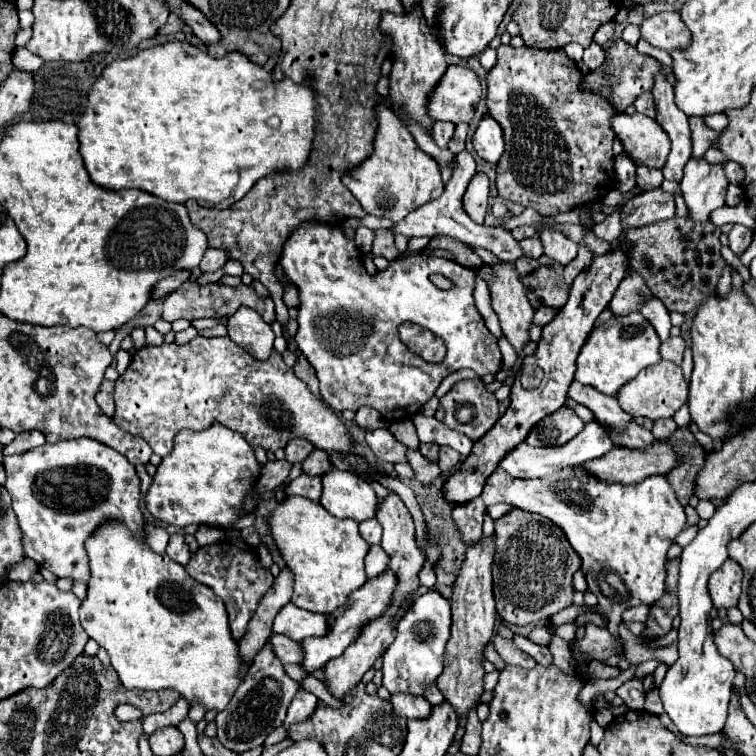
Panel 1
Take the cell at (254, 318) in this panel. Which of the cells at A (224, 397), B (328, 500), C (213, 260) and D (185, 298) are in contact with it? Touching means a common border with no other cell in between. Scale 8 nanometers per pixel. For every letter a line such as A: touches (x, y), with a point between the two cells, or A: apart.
A: touches (247, 352)
B: apart
C: apart
D: touches (251, 309)

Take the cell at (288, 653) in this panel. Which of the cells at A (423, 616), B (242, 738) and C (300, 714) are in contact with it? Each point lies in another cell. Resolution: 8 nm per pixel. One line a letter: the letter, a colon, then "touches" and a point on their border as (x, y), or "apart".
A: apart
B: touches (275, 653)
C: apart

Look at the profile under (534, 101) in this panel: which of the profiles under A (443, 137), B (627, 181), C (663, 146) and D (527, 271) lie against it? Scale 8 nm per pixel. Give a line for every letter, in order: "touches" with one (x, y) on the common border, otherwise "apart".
A: apart
B: touches (614, 173)
C: touches (611, 124)
D: apart

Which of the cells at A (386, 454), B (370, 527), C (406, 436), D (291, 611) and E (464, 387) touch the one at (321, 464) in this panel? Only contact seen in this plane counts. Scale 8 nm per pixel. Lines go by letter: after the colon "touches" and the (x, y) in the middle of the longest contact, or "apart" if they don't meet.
A: apart
B: apart
C: apart
D: apart
E: apart

